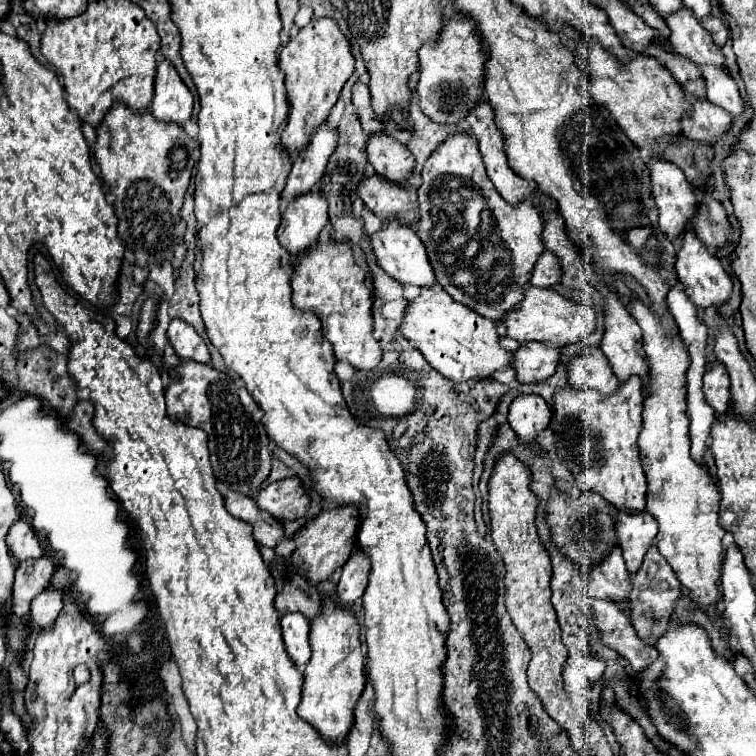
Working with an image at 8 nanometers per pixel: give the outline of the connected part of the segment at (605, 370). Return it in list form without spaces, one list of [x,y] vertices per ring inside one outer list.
[[[599,348],[585,350],[579,358],[571,360],[571,364],[567,366],[567,374],[569,374],[569,384],[577,390],[593,388],[609,396],[609,394],[615,394],[619,388],[619,382],[611,372],[611,366],[605,354]]]

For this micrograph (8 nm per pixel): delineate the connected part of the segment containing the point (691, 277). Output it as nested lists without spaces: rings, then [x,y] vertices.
[[[685,232],[681,236],[681,246],[679,246],[679,252],[677,252],[677,262],[675,262],[675,270],[677,270],[677,276],[679,280],[685,284],[685,290],[689,294],[689,298],[695,302],[695,306],[699,308],[707,308],[707,306],[723,306],[731,292],[733,292],[733,282],[731,282],[731,276],[723,270],[719,258],[715,258],[703,242],[697,240],[697,236],[693,232]]]

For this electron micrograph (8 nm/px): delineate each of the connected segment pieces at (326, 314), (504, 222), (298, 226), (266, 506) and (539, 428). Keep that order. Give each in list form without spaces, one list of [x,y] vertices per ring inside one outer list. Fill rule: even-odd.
[[[319,240],[309,254],[301,254],[301,258],[293,262],[291,274],[293,306],[319,314],[323,336],[333,344],[335,358],[347,360],[357,370],[373,370],[381,362],[381,344],[373,336],[375,324],[371,314],[371,290],[365,280],[367,270],[357,264],[351,244],[337,240],[331,240],[329,244]]]
[[[453,134],[445,140],[425,162],[421,178],[421,220],[415,230],[427,248],[437,282],[451,298],[469,306],[477,314],[499,322],[505,320],[509,308],[521,302],[521,286],[527,286],[529,278],[531,286],[537,288],[551,288],[561,282],[563,270],[559,258],[545,250],[541,242],[543,218],[539,210],[529,202],[511,206],[499,196],[485,174],[483,158],[473,136]],[[473,202],[475,210],[469,208]],[[463,234],[467,234],[469,240],[455,240]],[[481,284],[489,284],[489,288],[481,288]]]
[[[321,190],[309,192],[305,198],[297,198],[297,202],[289,202],[289,206],[281,208],[277,238],[281,246],[289,250],[291,260],[317,242],[327,220],[327,200]]]
[[[297,476],[271,482],[257,496],[257,506],[275,516],[277,520],[301,518],[309,504],[311,496],[305,492]]]
[[[519,396],[509,408],[509,424],[515,430],[521,444],[541,452],[537,436],[549,428],[551,410],[541,396]]]

